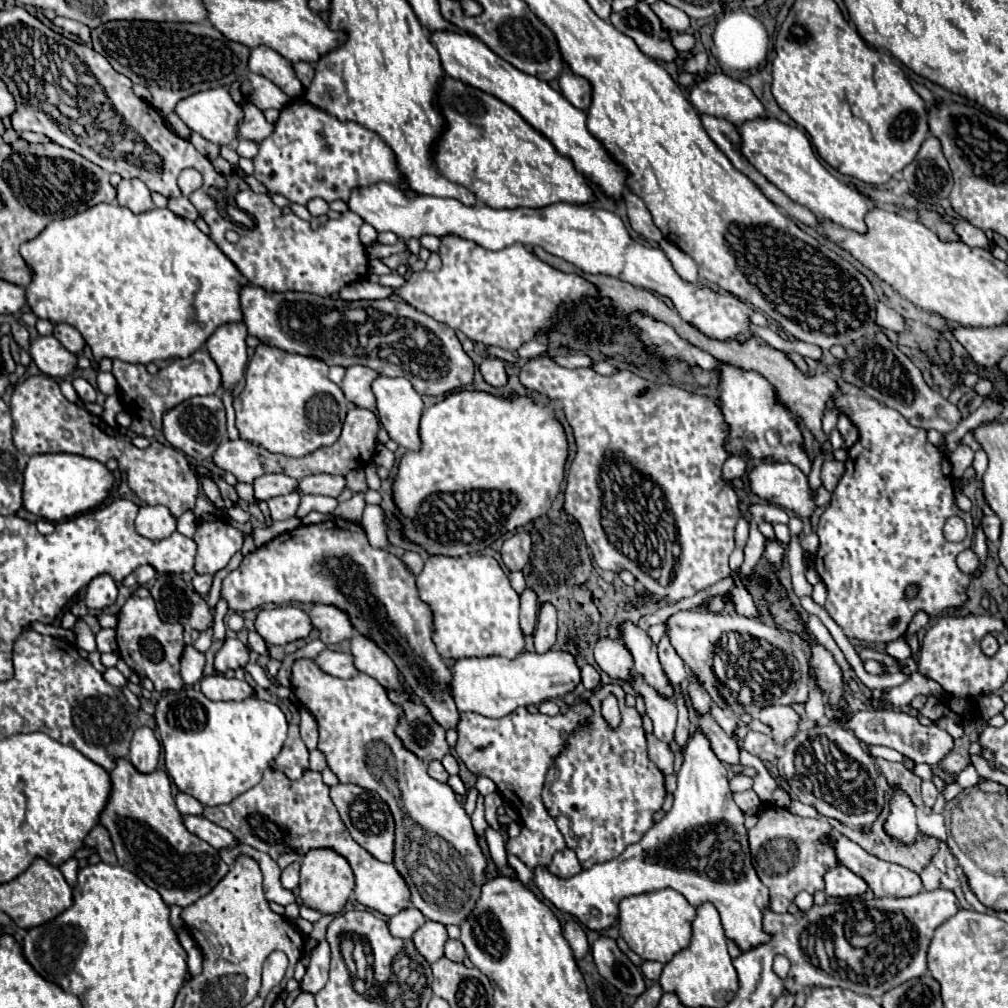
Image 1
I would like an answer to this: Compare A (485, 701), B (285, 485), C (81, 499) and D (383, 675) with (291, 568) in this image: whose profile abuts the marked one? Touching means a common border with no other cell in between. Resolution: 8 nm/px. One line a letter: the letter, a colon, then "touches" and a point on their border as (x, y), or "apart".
A: touches (451, 693)
B: apart
C: apart
D: touches (382, 651)

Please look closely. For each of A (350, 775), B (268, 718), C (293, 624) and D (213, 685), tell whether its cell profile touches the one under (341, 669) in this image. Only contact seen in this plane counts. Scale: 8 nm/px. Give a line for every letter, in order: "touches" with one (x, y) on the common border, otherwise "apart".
A: touches (333, 675)
B: apart
C: apart
D: apart

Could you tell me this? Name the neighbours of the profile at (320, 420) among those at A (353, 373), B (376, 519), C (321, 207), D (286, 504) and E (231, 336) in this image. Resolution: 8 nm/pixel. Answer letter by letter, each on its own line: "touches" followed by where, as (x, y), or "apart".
A: touches (344, 394)
B: apart
C: apart
D: apart
E: touches (245, 366)

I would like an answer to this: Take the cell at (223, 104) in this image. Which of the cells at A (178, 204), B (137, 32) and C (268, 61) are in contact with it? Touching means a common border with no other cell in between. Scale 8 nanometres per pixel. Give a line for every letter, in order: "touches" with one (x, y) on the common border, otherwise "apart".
A: apart
B: touches (200, 91)
C: apart

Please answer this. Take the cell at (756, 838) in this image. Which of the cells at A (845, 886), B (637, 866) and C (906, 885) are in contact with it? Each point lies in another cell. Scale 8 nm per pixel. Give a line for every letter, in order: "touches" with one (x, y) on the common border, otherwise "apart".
A: touches (825, 873)
B: touches (756, 872)
C: touches (836, 854)

